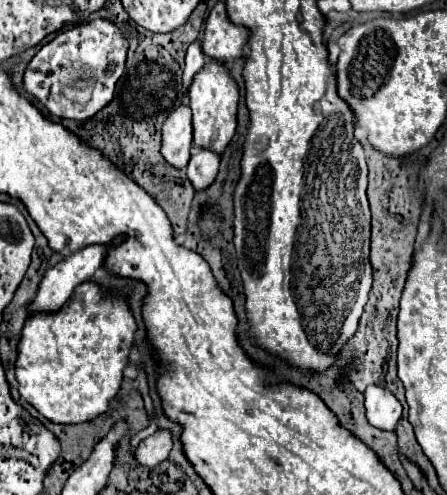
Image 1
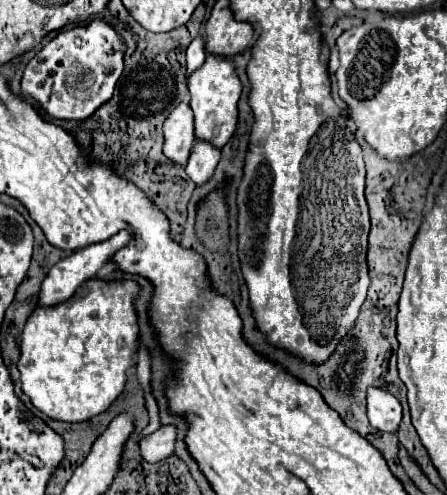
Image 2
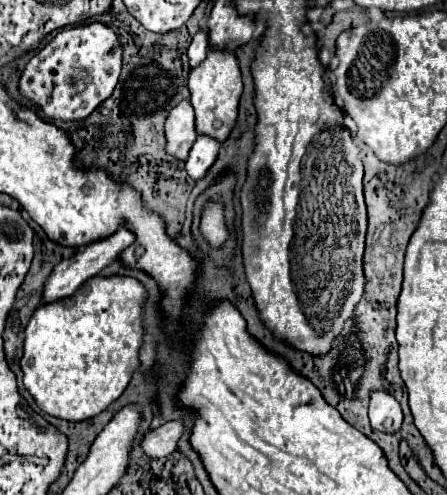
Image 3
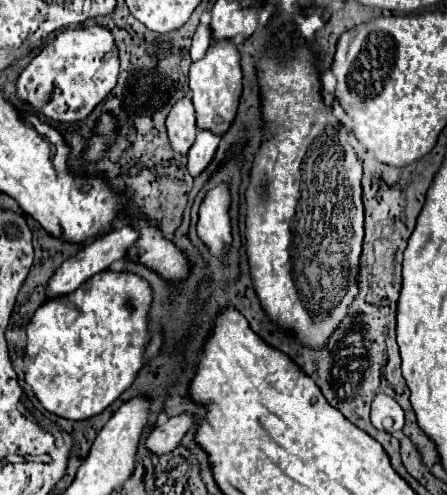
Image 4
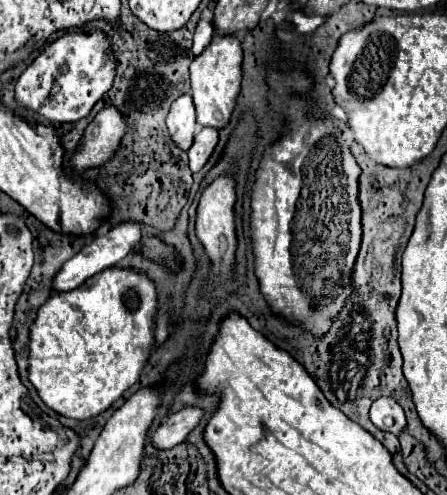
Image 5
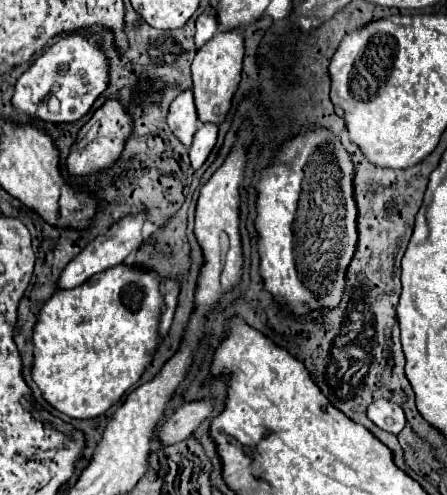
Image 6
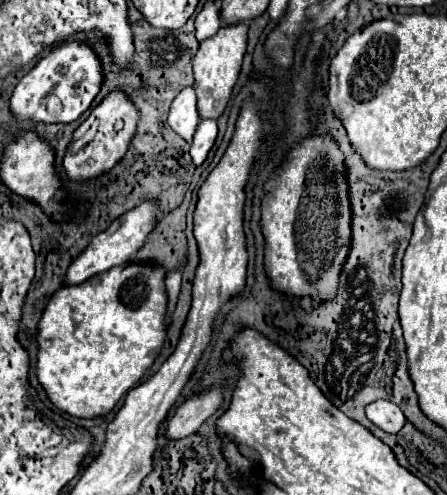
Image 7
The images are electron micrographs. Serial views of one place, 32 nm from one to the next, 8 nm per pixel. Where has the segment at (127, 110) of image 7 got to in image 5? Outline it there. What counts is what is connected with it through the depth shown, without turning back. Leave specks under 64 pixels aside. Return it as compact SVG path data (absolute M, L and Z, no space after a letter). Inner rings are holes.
M106 106L82 136L82 146L74 154L72 164L76 170L86 170L104 164L120 146L126 124L114 106Z

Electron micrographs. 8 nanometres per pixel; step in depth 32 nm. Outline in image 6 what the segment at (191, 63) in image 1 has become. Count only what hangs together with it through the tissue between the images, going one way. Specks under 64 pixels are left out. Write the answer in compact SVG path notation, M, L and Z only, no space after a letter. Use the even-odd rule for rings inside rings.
M200 14L200 18L196 20L196 34L194 34L196 50L200 50L200 46L204 46L216 32L218 32L216 16L214 14Z

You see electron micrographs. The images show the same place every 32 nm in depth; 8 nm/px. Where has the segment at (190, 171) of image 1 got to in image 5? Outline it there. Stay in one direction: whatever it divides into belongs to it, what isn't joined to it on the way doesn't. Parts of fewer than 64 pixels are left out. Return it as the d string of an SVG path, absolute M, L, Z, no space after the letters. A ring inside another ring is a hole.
M200 128L192 148L188 150L188 158L190 158L190 170L192 174L196 174L198 170L204 168L204 164L208 162L208 158L212 156L214 148L218 144L218 132L214 128Z

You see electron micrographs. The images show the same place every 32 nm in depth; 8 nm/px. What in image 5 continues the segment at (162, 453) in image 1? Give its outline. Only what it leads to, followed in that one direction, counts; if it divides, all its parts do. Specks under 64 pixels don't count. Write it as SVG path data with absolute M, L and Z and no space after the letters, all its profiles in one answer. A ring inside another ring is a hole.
M184 408L176 414L168 416L168 420L164 424L160 424L160 428L150 436L150 444L156 450L174 448L176 444L184 442L184 438L200 422L200 418L202 418L200 408Z

